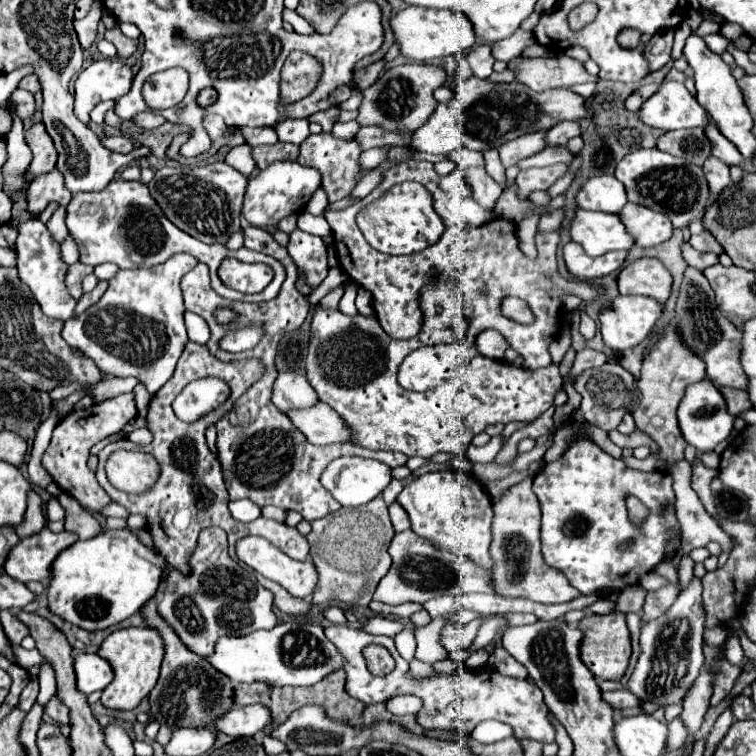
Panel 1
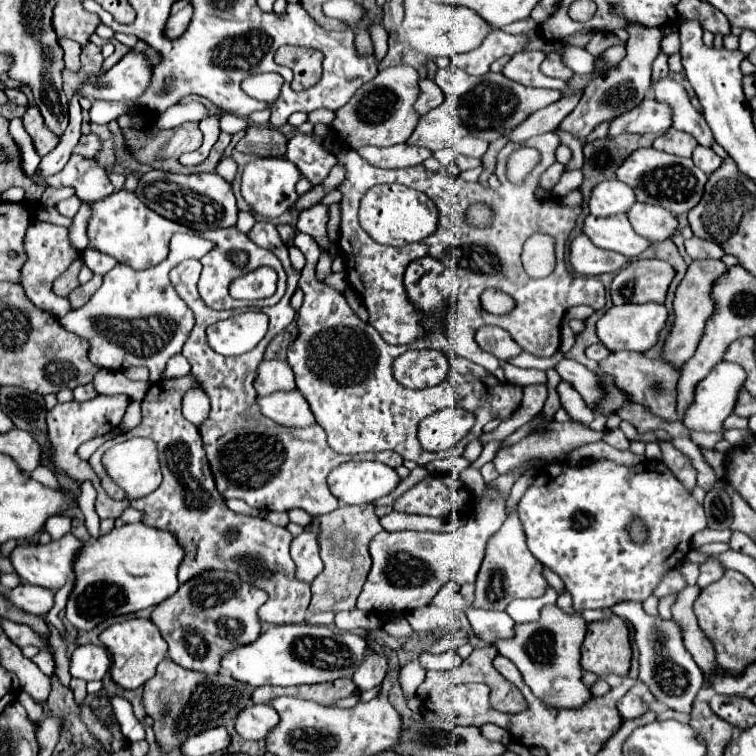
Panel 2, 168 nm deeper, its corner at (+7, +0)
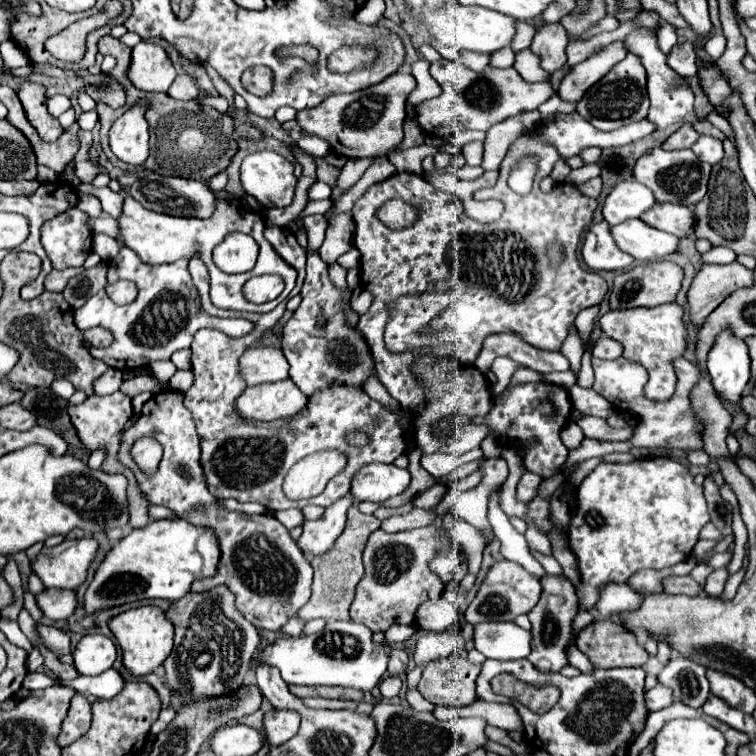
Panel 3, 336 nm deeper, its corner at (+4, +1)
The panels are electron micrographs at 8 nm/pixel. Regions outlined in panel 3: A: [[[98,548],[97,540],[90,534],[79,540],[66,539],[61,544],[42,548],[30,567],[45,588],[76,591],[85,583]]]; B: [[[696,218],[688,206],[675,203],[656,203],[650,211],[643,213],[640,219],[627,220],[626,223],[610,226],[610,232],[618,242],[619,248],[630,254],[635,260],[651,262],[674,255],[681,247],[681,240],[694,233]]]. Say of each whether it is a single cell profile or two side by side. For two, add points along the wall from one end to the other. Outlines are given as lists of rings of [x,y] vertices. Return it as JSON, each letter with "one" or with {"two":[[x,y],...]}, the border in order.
{"A":"one","B":{"two":[[640,219],[654,227],[673,233],[680,240]]}}

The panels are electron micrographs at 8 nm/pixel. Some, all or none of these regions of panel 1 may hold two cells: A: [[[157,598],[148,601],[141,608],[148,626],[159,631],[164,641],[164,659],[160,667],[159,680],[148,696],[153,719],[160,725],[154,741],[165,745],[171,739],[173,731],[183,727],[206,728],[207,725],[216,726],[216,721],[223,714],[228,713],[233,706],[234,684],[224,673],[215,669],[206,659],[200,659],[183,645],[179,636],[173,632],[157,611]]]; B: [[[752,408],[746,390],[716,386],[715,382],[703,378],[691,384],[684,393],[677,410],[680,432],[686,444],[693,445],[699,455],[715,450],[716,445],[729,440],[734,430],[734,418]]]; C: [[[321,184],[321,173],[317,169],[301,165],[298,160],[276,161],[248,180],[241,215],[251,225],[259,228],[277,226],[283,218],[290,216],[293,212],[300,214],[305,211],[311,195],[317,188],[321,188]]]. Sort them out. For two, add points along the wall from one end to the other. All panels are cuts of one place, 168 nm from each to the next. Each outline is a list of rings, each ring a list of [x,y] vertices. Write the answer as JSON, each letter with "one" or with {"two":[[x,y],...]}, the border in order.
{"A":"one","B":{"two":[[720,386],[719,390],[726,402],[726,409],[734,417]]},"C":"one"}

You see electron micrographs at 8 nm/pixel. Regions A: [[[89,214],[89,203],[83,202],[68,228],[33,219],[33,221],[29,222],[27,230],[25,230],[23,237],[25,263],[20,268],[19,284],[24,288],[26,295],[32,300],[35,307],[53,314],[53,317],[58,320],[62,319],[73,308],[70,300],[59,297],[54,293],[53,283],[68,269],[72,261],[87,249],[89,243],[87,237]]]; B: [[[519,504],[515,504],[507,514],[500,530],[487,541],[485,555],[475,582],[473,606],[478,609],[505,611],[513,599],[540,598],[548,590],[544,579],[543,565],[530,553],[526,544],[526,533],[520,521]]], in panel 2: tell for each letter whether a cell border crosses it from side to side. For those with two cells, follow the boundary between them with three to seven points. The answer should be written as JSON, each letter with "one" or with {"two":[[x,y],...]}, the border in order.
{"A":{"two":[[67,228],[69,244],[80,252]]},"B":"one"}

